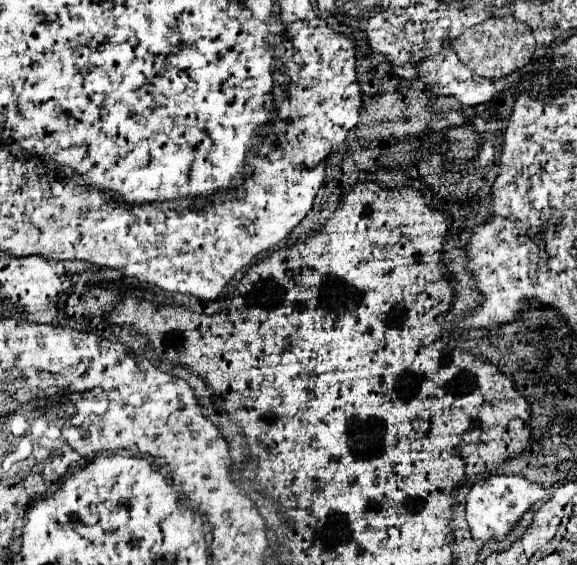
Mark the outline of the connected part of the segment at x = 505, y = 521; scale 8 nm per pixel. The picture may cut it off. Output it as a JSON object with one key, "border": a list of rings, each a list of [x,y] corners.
{"border":[[[487,476],[481,480],[475,480],[467,494],[467,524],[471,528],[473,538],[489,540],[497,538],[501,540],[521,518],[523,512],[531,510],[535,504],[539,504],[545,498],[545,488],[541,488],[535,482],[529,482],[525,476]]]}

